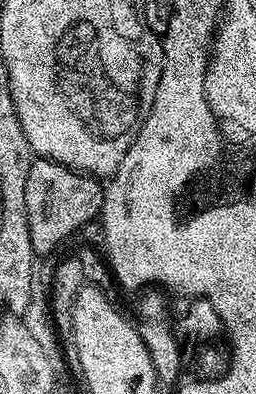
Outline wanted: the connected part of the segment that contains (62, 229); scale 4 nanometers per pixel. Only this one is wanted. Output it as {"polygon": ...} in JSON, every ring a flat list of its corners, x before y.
{"polygon":[[30,160,25,188,27,227,31,231,31,247,34,254,53,253,76,229,88,221,96,222,105,202,105,185,98,178,78,173,54,161]]}

